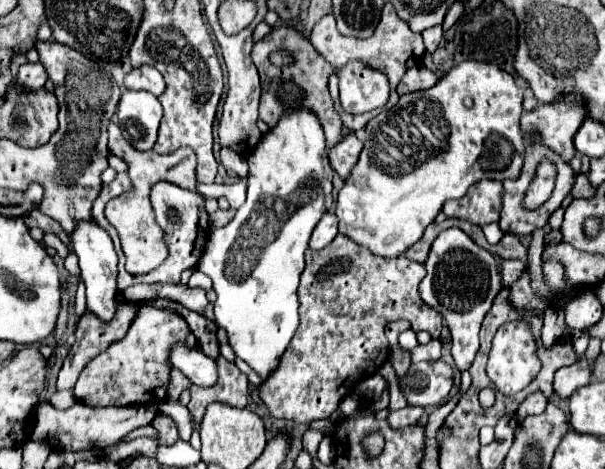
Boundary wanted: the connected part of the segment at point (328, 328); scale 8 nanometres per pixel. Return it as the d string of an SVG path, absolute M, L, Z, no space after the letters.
M338 234L326 248L318 252L306 250L306 270L302 272L298 286L298 330L288 344L288 350L282 354L278 370L260 386L260 396L266 402L270 414L274 418L302 424L328 418L338 408L342 398L352 394L352 388L356 388L364 378L378 372L380 366L388 360L388 340L384 336L384 328L394 320L408 320L414 332L426 330L432 334L432 338L440 338L442 316L424 304L418 294L418 284L424 276L424 264L412 262L406 256L380 258L342 234Z

